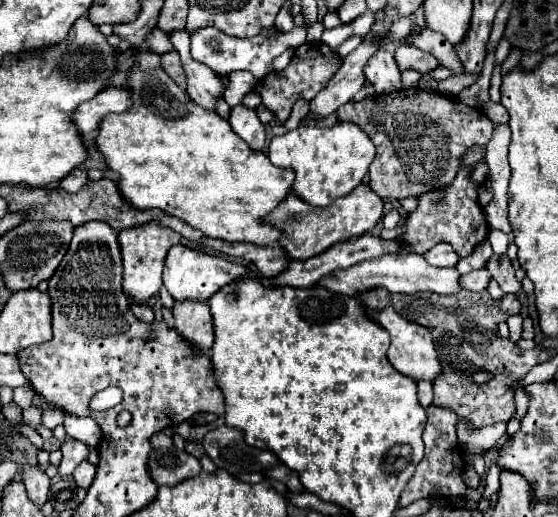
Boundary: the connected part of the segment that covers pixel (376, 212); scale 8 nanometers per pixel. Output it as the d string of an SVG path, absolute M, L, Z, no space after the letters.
M360 183L348 197L338 199L332 207L312 207L302 199L298 199L298 195L288 193L286 199L282 199L282 203L278 203L278 207L266 215L266 223L282 233L278 243L286 251L288 259L306 261L314 255L320 255L334 243L348 241L352 237L368 233L378 223L380 217L382 217L382 199L374 195L374 191L366 187L366 183Z

